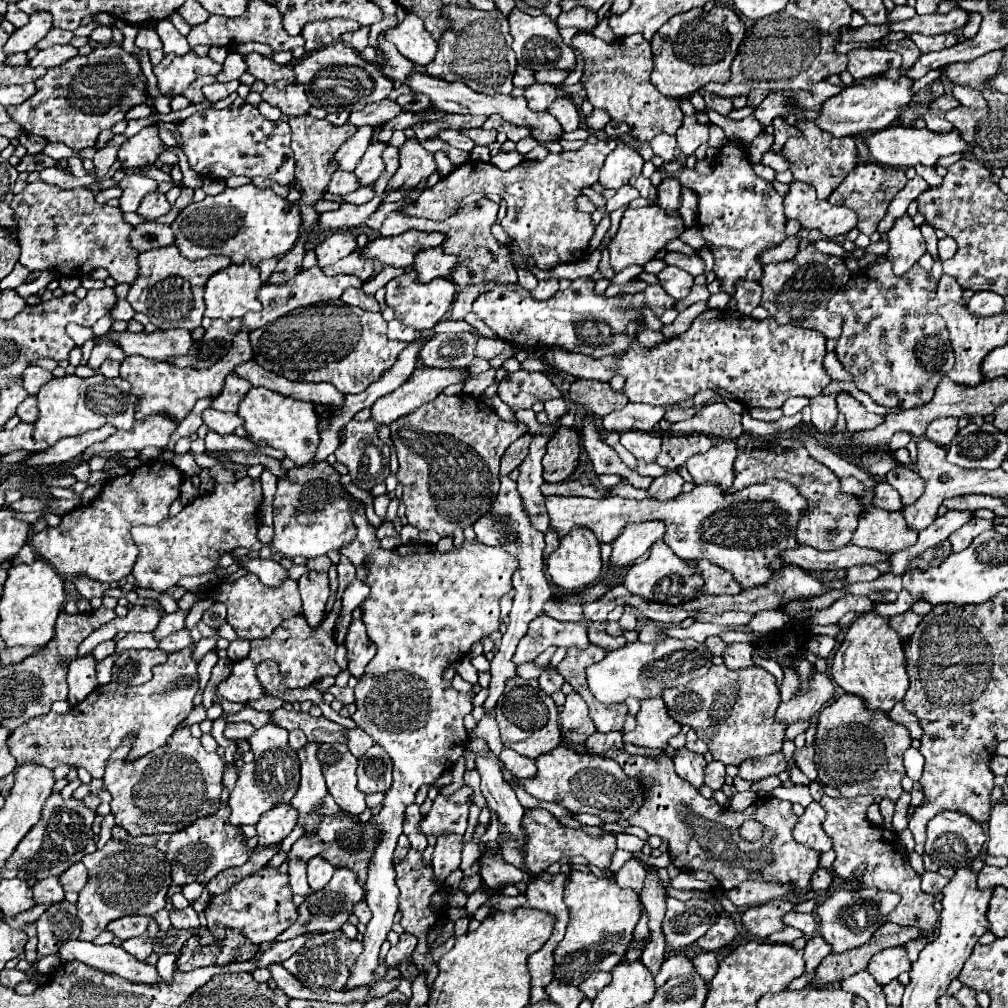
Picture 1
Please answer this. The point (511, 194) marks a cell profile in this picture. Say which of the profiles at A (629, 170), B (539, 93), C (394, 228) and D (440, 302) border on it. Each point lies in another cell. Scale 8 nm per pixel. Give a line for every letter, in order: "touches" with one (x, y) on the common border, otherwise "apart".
A: touches (605, 159)
B: apart
C: touches (414, 216)
D: apart

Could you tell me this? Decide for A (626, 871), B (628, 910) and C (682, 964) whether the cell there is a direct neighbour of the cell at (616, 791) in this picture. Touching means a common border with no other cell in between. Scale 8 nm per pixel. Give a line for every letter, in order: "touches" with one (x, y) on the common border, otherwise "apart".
A: apart
B: apart
C: apart

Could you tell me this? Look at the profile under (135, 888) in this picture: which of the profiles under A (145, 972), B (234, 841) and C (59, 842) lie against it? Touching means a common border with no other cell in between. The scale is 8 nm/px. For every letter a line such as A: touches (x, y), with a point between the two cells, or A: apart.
A: touches (85, 940)
B: touches (165, 858)
C: touches (87, 854)

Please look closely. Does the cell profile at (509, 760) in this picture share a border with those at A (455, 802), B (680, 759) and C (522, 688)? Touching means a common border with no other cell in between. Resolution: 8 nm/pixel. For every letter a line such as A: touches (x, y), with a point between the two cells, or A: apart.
A: apart
B: apart
C: touches (519, 753)

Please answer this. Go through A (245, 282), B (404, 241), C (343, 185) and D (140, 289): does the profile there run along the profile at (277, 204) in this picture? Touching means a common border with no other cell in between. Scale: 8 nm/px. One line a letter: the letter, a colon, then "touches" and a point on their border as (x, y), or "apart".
A: touches (245, 261)
B: apart
C: apart
D: touches (203, 257)

